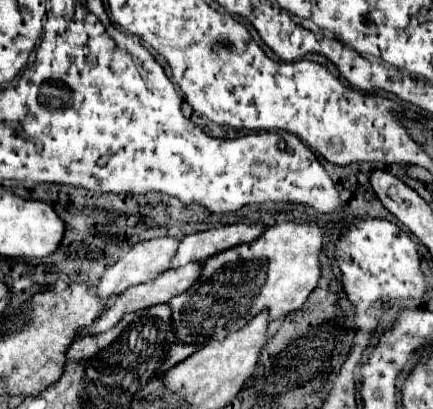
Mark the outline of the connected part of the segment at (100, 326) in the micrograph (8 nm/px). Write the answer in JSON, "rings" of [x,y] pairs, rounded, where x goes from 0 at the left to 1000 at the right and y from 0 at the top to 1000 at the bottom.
{"rings":[[[439,641],[411,660],[383,660],[379,670],[360,675],[356,685],[346,689],[333,689],[323,699],[309,699],[309,704],[296,704],[286,719],[277,719],[273,729],[254,733],[254,743],[245,748],[240,768],[231,768],[231,778],[222,778],[222,787],[212,797],[199,797],[194,807],[185,807],[180,822],[222,822],[222,817],[236,817],[245,807],[254,807],[259,797],[268,797],[286,768],[300,768],[300,763],[314,763],[314,758],[328,758],[328,753],[346,753],[346,748],[360,748],[360,743],[379,743],[388,738],[393,729],[420,719],[425,709],[434,709],[434,699],[443,699],[453,689],[453,680],[462,675],[462,645],[471,641]]]}

